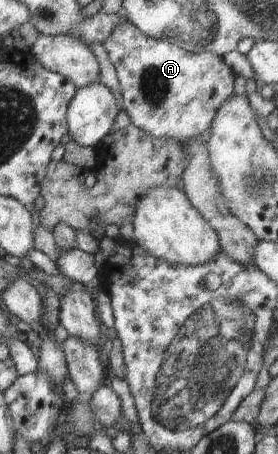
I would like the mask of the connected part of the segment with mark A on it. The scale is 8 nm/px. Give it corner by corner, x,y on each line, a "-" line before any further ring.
129,20
119,22
103,44
122,89
123,111
129,114
139,129
153,137
169,138
179,143
197,136
206,137
217,109
234,94
233,83
237,75
222,57
213,55
212,52
194,54
169,42
149,37

